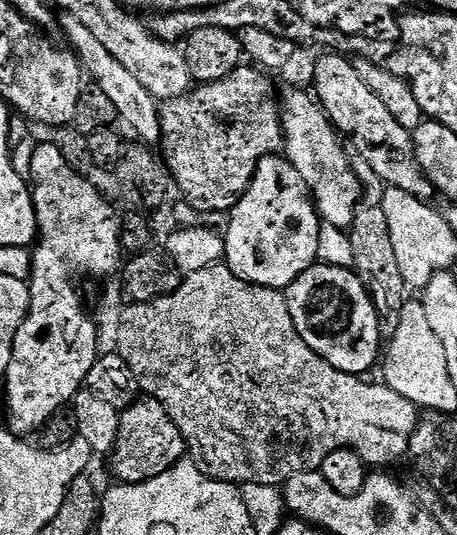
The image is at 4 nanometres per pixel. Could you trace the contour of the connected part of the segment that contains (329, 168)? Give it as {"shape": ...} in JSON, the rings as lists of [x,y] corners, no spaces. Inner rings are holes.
{"shape":[[[290,87],[286,92],[281,92],[284,155],[306,183],[310,198],[318,208],[321,222],[327,227],[346,229],[354,219],[362,187],[358,184],[351,156],[346,156],[342,149],[343,140],[334,130],[334,124],[316,102],[315,96],[309,90],[306,91]]]}

